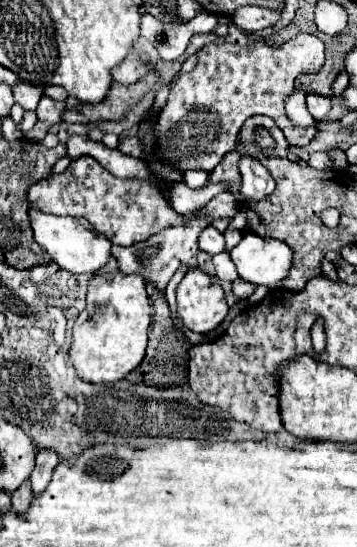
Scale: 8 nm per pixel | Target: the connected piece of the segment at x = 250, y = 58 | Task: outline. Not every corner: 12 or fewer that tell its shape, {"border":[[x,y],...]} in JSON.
{"border":[[325,44],[201,48],[153,124],[155,156],[213,172],[241,124],[271,116],[291,146],[285,100],[319,72]]}

